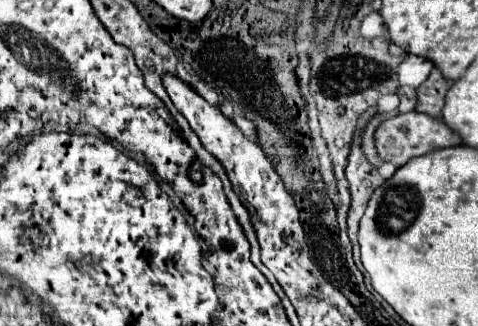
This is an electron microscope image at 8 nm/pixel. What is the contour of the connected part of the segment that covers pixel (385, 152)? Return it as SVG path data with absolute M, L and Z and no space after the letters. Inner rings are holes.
M406 112L406 114L398 114L396 118L390 118L390 120L380 124L380 128L376 130L376 144L378 144L380 156L386 162L394 162L394 164L402 166L410 158L428 154L430 150L458 146L458 144L462 144L462 138L454 130L446 128L442 118L432 118L432 116L422 114L422 112Z

